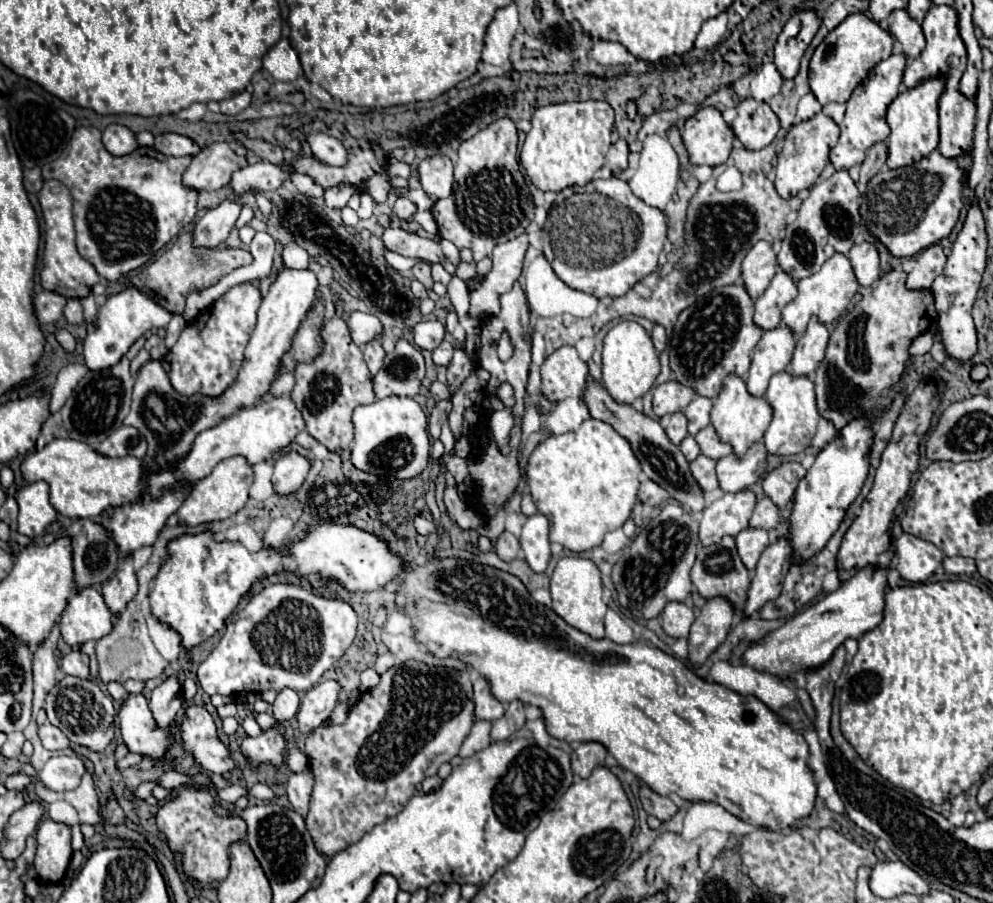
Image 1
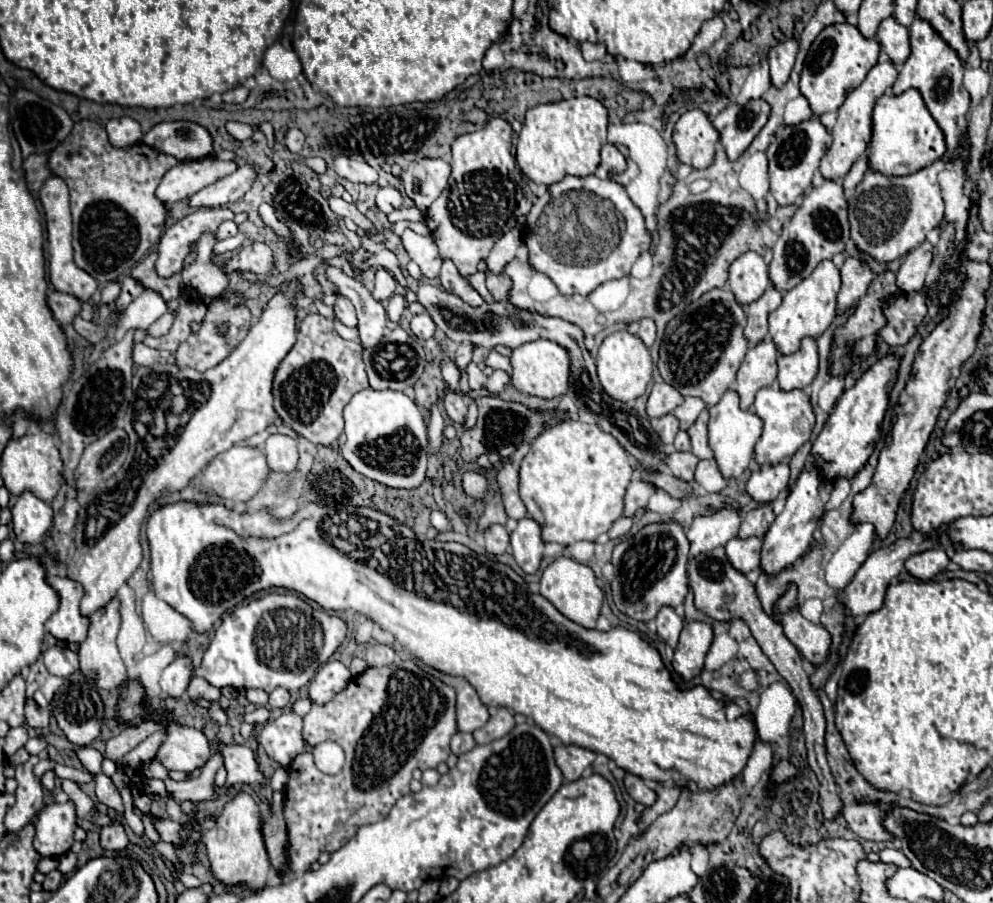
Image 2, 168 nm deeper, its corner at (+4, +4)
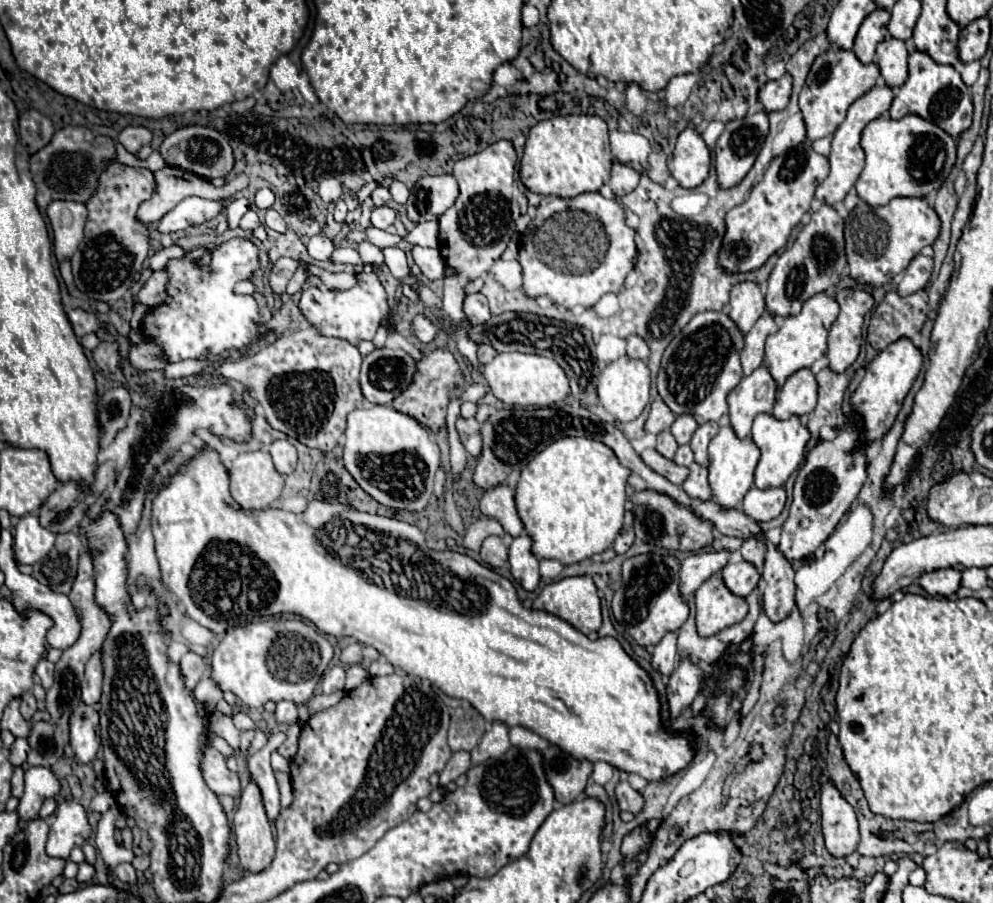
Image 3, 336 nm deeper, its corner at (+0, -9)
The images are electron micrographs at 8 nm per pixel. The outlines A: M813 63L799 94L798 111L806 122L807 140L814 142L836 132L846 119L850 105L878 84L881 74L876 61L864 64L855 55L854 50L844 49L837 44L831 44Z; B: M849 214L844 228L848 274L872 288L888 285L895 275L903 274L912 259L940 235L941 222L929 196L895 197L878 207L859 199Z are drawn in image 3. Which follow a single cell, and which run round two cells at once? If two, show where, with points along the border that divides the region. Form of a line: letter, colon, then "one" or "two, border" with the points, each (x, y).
A: one
B: one

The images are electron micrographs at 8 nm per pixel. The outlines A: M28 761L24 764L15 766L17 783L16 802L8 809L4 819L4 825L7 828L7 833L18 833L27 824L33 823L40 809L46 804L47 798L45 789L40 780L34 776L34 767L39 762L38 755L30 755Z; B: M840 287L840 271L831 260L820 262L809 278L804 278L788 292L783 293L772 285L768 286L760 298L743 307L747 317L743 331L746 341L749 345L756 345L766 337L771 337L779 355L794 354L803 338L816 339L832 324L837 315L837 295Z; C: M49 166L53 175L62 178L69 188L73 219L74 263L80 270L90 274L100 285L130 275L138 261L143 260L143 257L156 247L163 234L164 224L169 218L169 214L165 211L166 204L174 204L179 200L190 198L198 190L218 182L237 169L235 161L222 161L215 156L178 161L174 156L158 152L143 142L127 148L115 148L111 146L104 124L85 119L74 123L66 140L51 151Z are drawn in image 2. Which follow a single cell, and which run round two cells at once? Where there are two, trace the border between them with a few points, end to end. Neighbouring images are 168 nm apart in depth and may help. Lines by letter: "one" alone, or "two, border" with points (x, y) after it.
A: one
B: two, border (783, 293), (781, 302), (767, 318), (769, 336)
C: two, border (178, 161), (161, 178), (154, 191), (154, 195), (165, 204)

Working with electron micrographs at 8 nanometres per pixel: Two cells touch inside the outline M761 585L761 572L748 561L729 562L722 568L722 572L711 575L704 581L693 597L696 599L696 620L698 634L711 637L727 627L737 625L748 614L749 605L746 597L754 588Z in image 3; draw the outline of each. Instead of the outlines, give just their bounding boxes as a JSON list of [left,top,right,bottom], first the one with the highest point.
[[721,560,761,598],[693,572,748,637]]

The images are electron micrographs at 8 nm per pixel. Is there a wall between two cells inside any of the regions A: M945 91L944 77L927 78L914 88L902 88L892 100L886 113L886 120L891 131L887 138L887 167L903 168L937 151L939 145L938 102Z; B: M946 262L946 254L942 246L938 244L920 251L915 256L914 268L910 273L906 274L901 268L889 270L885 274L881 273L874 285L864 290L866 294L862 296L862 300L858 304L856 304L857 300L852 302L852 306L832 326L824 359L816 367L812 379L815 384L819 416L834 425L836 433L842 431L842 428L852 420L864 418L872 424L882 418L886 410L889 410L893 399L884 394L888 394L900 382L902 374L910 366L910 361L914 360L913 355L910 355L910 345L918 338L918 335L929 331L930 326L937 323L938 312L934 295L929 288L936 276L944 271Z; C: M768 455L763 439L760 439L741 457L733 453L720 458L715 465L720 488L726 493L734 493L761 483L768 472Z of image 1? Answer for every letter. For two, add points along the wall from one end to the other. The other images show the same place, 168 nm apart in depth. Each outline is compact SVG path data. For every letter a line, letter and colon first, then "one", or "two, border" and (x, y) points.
A: one
B: two, border (907, 274), (905, 285), (909, 289), (928, 289)
C: one

